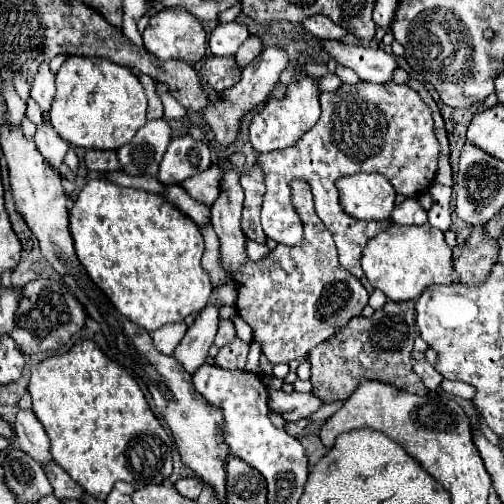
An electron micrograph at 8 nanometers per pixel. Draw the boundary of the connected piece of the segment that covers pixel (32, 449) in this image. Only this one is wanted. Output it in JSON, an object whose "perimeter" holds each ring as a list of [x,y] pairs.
{"perimeter":[[[19,409],[15,417],[15,435],[21,451],[31,455],[39,463],[51,461],[47,433],[43,431],[43,425],[39,423],[39,419],[35,419],[35,413],[31,409]]]}

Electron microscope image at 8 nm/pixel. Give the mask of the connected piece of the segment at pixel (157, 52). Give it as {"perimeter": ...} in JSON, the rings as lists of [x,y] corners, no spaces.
{"perimeter":[[[183,7],[163,9],[151,17],[147,29],[143,31],[143,45],[149,53],[153,53],[161,61],[183,59],[183,61],[195,65],[197,61],[201,61],[205,57],[205,29]]]}

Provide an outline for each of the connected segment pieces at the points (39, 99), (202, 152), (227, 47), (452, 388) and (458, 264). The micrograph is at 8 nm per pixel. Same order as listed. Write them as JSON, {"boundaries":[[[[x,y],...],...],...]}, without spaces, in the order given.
{"boundaries":[[[[47,63],[39,67],[39,73],[35,75],[33,87],[31,87],[31,99],[41,107],[41,113],[47,115],[51,111],[51,101],[55,95],[55,77],[51,75]]],[[[181,135],[171,139],[161,165],[157,179],[163,185],[181,183],[187,177],[199,175],[211,165],[211,151],[207,145],[193,141],[189,135]]],[[[231,21],[217,25],[209,35],[209,49],[213,55],[233,55],[249,37],[247,25]]],[[[443,379],[441,389],[445,389],[449,395],[457,395],[463,399],[473,399],[473,393],[475,393],[475,387],[461,381],[451,381],[451,379]]],[[[473,227],[461,255],[455,259],[455,271],[465,285],[483,285],[497,263],[499,241],[485,233],[485,227]]]]}

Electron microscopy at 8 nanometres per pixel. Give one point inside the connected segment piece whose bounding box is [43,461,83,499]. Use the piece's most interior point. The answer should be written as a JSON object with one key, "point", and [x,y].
{"point":[64,486]}

